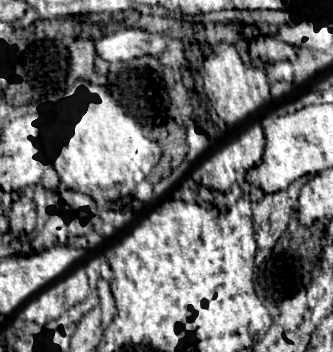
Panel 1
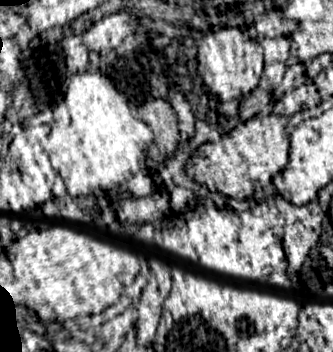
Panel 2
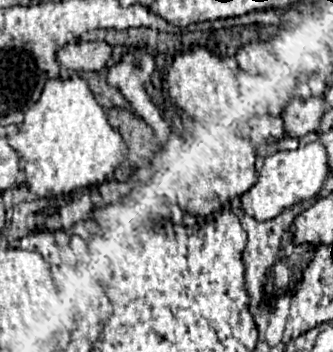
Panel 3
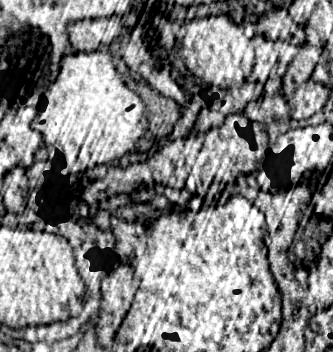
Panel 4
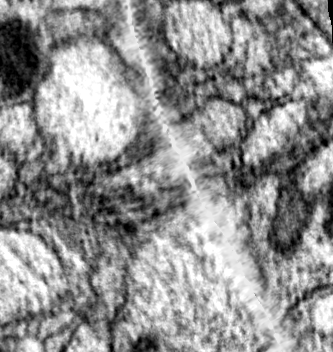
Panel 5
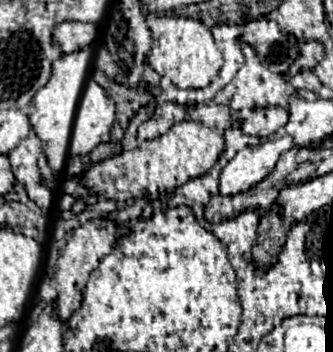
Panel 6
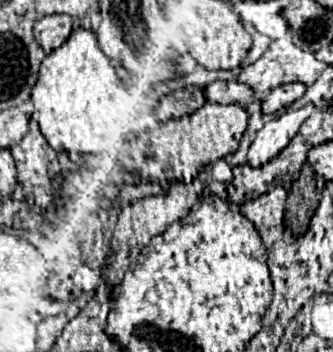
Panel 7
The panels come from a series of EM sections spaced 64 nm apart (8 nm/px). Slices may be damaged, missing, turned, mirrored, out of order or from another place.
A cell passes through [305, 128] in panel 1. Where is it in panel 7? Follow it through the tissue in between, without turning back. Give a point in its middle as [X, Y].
[278, 132]

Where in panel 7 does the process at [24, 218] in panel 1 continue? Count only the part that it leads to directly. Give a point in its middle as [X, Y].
[2, 169]

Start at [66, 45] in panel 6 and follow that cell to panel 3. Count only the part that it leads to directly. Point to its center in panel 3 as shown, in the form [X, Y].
[90, 57]

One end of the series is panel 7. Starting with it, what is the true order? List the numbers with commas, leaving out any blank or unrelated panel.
7, 6, 5, 4, 3, 2, 1

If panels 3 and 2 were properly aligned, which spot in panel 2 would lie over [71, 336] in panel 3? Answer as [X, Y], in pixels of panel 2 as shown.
[144, 294]

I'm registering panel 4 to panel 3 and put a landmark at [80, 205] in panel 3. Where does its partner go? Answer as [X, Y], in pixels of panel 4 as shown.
[104, 184]

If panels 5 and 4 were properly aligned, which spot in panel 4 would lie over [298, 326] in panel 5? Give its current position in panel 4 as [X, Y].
[316, 337]

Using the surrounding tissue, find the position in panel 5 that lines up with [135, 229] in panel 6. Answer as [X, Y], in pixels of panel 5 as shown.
[163, 222]

